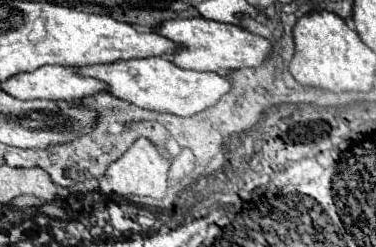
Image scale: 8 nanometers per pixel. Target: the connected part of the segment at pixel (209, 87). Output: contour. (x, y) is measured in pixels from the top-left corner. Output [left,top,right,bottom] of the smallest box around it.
[78,56,232,116]

